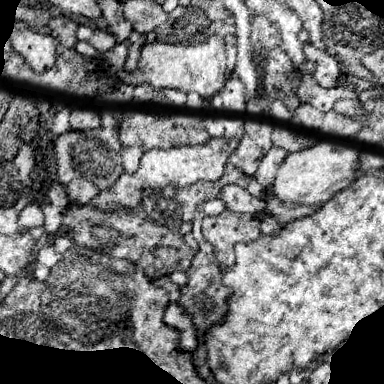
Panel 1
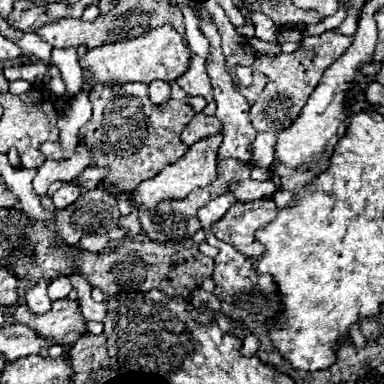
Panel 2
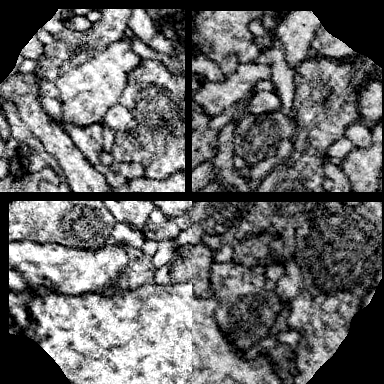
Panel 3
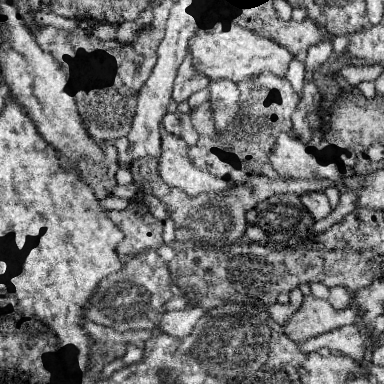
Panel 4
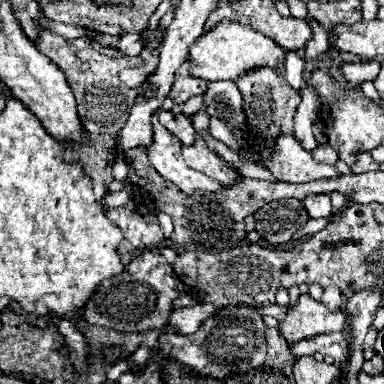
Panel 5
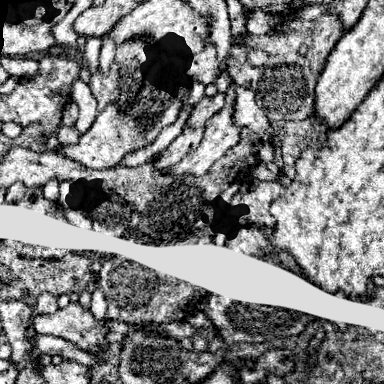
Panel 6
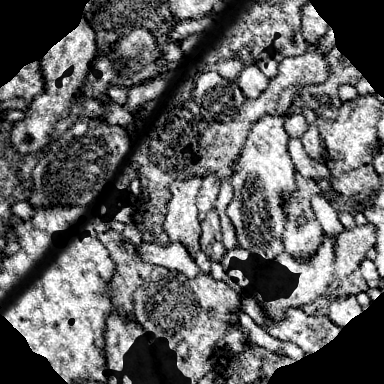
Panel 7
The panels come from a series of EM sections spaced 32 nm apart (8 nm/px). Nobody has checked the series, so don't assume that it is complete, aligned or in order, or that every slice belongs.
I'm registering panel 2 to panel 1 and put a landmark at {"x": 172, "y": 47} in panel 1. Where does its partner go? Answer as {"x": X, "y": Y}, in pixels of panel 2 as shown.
{"x": 113, "y": 47}

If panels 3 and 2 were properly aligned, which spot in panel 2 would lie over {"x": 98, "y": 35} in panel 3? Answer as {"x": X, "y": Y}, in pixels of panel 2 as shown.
{"x": 104, "y": 29}

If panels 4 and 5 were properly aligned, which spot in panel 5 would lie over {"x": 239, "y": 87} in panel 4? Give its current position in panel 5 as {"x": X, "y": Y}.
{"x": 240, "y": 89}

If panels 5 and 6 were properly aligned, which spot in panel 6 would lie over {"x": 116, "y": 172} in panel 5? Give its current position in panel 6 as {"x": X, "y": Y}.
{"x": 269, "y": 155}

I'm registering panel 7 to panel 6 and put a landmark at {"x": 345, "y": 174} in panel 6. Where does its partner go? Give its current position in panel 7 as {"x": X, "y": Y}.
{"x": 64, "y": 280}

